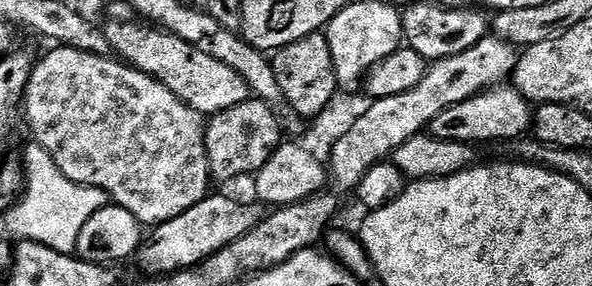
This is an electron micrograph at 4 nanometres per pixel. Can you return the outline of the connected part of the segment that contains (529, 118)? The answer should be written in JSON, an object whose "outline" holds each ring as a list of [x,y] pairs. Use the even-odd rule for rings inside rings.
{"outline":[[[495,86],[483,92],[482,95],[460,102],[449,108],[444,114],[437,116],[428,132],[429,135],[440,138],[444,142],[464,142],[481,146],[481,144],[490,144],[493,140],[521,141],[525,137],[522,135],[531,131],[533,122],[532,105],[518,93],[517,88]]]}

